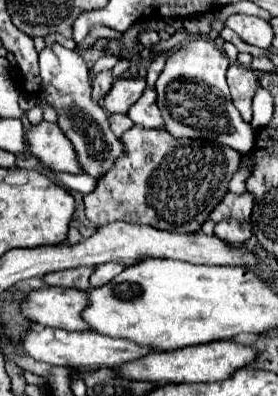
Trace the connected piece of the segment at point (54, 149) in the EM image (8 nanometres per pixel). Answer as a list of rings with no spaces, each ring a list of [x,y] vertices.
[[[40,121],[38,125],[32,125],[26,131],[26,143],[30,147],[30,155],[34,155],[48,169],[62,173],[80,173],[72,143],[68,143],[66,135],[62,135],[56,123]]]

